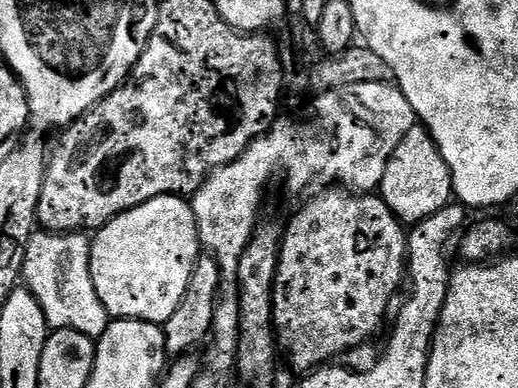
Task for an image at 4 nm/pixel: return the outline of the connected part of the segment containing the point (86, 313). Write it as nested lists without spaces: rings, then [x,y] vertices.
[[[38,230],[27,245],[23,283],[39,301],[46,324],[52,330],[75,329],[96,341],[109,327],[111,316],[91,281],[90,246],[90,240],[81,233],[55,235],[52,231]]]

